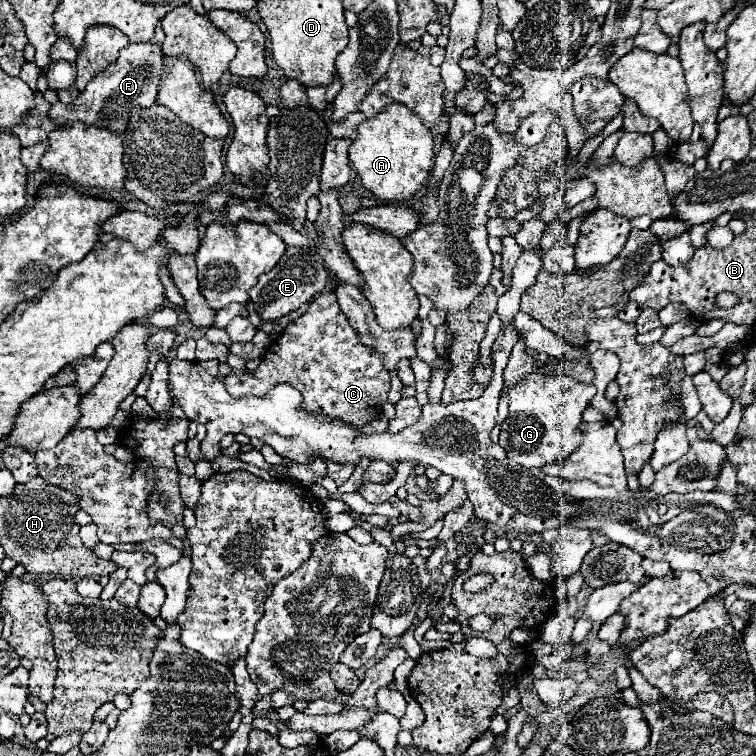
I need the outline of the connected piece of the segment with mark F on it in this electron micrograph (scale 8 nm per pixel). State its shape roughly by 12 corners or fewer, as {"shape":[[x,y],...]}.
{"shape":[[134,43],[56,123],[80,121],[118,135],[132,109],[158,99],[162,49]]}

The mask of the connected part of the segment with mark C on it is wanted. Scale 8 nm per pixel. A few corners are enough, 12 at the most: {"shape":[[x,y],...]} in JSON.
{"shape":[[320,293],[230,395],[276,383],[302,409],[370,425],[388,401],[382,355]]}

